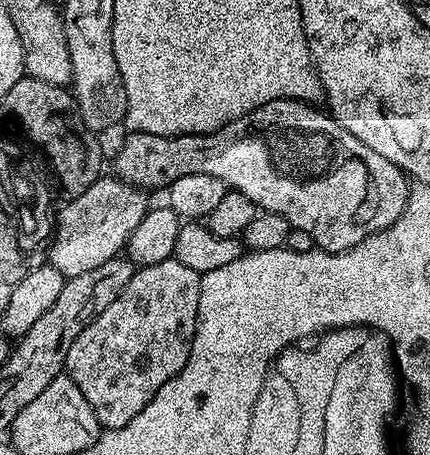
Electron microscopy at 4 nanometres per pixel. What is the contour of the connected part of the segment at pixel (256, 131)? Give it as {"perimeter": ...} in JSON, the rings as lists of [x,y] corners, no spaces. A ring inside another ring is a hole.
{"perimeter":[[[283,98],[282,100],[274,100],[270,104],[262,104],[257,110],[252,110],[246,116],[242,116],[238,120],[226,124],[220,130],[215,130],[209,134],[179,134],[171,138],[170,136],[154,136],[153,134],[132,132],[127,135],[129,138],[121,144],[120,151],[116,154],[115,173],[132,186],[141,187],[148,192],[152,192],[155,186],[168,187],[174,180],[178,180],[178,176],[215,176],[217,180],[222,180],[222,184],[227,186],[229,190],[242,192],[242,196],[247,196],[261,211],[269,210],[278,216],[286,216],[286,220],[292,228],[307,232],[315,240],[319,249],[331,254],[346,252],[350,248],[354,248],[354,244],[362,244],[362,240],[366,240],[371,234],[376,234],[379,230],[384,230],[390,224],[394,224],[394,220],[398,220],[398,216],[402,216],[402,212],[408,203],[410,179],[403,170],[399,170],[397,166],[390,164],[390,160],[380,158],[378,152],[364,154],[366,144],[362,144],[362,140],[350,136],[350,132],[346,132],[332,119],[331,113],[325,112],[323,109],[321,109],[322,111],[316,109],[320,108],[307,102],[295,102],[292,98]],[[300,150],[324,150],[324,154],[316,154],[316,158],[312,158],[312,170],[304,170],[304,174],[300,174]]]}

